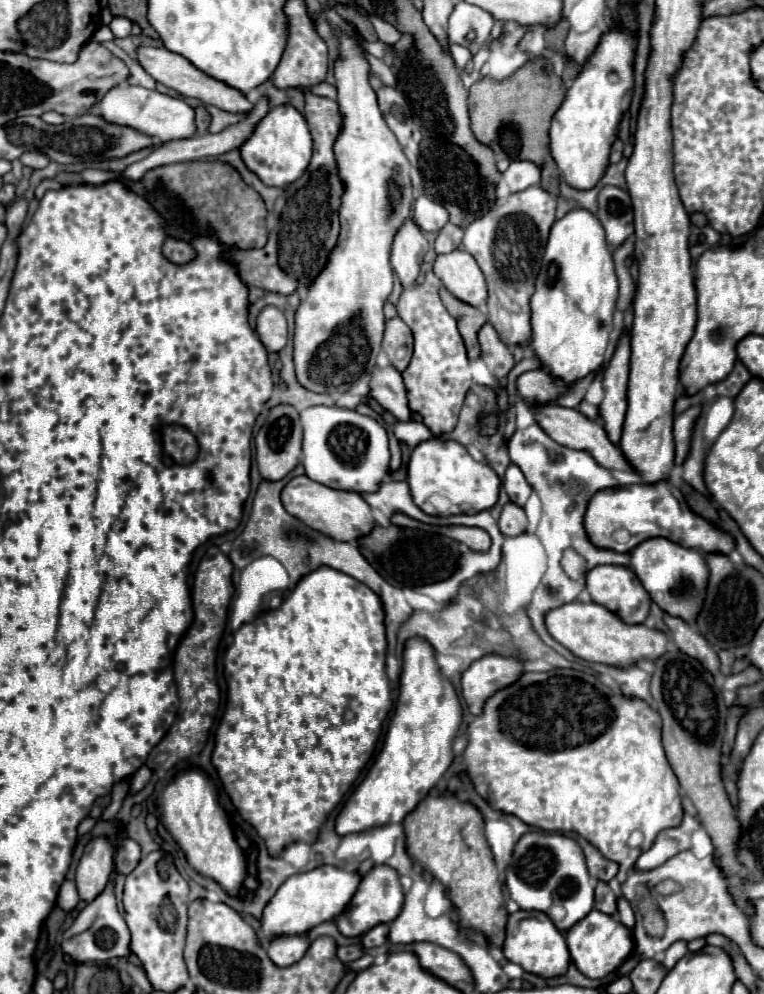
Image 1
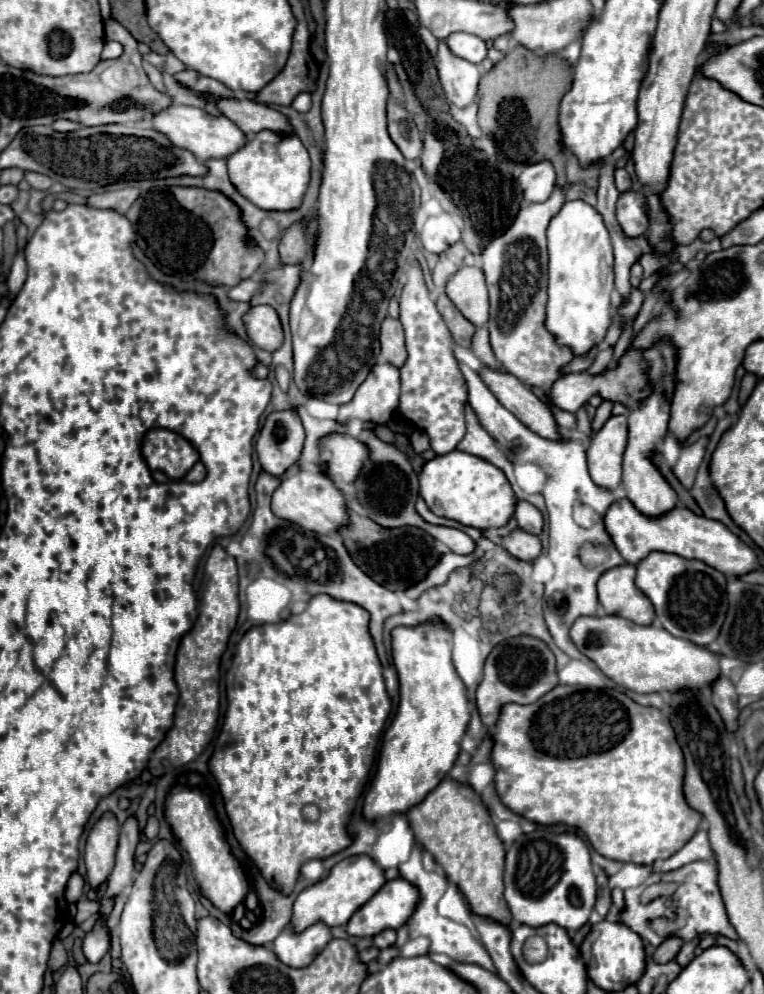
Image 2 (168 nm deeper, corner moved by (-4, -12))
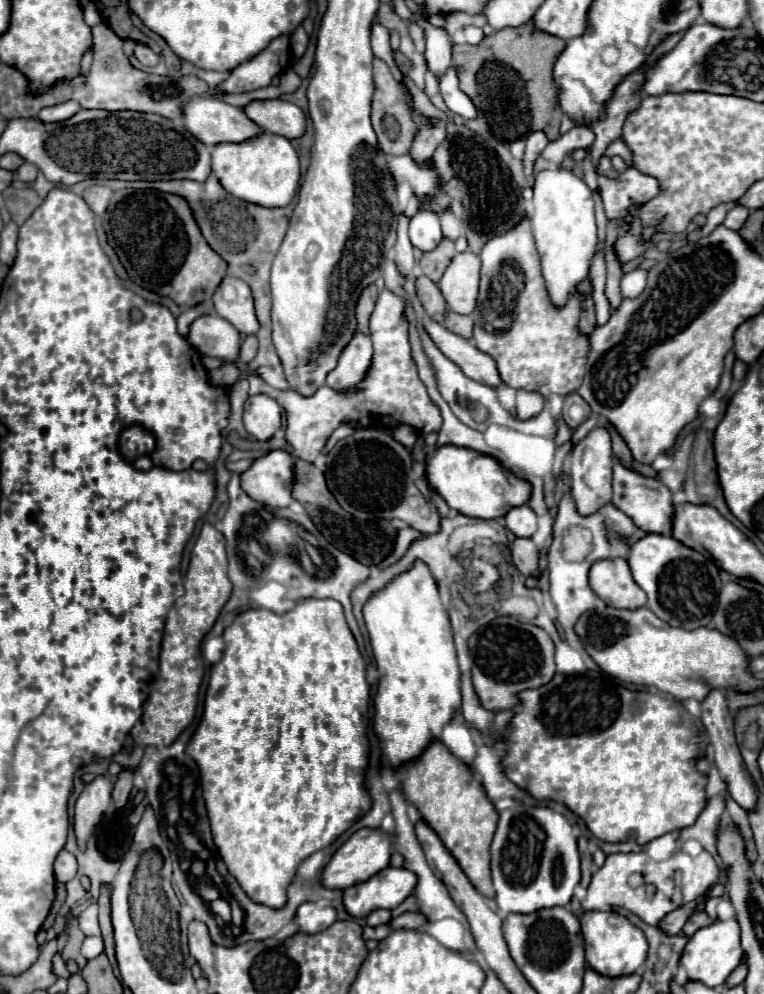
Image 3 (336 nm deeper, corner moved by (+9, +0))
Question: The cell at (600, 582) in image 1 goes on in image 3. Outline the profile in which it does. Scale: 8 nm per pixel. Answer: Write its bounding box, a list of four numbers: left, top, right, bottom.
[589,559,647,609]

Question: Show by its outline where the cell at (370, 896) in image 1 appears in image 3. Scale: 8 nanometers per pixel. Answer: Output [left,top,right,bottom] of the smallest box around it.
[343,867,417,917]

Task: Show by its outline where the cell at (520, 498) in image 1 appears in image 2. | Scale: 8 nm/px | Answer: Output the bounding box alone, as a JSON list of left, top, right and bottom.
[514,501,544,535]

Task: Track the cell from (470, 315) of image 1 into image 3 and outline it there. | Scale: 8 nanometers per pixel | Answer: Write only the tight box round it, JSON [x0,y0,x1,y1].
[415,277,447,323]

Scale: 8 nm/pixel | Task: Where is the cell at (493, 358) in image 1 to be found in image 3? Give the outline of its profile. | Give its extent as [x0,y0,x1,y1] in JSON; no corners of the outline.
[445,311,473,339]

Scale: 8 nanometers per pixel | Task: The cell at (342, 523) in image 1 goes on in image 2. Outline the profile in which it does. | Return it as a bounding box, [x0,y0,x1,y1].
[272,469,348,533]

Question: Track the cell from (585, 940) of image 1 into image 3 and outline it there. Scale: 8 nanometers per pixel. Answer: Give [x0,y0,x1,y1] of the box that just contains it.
[581,911,647,977]

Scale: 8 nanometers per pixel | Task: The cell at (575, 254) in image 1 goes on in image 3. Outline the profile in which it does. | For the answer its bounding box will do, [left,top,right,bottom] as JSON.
[531,169,597,307]

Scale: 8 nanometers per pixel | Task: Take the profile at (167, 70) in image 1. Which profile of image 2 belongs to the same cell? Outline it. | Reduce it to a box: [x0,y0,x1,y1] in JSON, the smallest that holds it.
[216,97,294,135]

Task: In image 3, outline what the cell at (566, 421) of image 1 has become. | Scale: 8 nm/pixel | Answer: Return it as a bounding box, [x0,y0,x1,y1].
[429,325,503,389]

